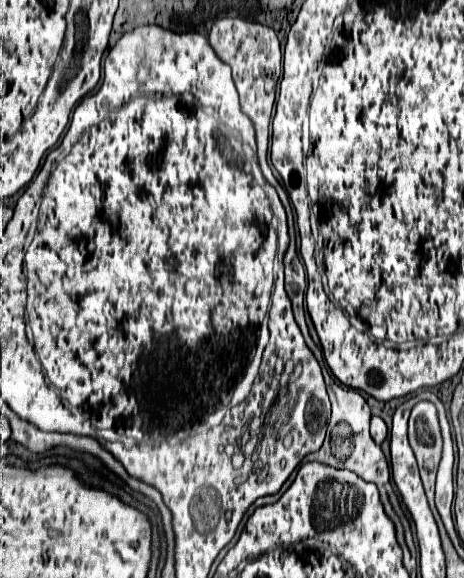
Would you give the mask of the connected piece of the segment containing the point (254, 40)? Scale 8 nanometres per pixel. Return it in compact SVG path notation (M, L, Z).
M220 16L215 20L208 39L210 45L214 47L216 55L222 61L228 61L228 65L232 67L232 77L234 77L236 89L240 93L242 111L254 121L256 141L258 141L258 159L260 159L262 173L278 189L278 195L284 201L284 205L290 205L284 187L276 181L268 161L266 161L268 127L270 127L272 105L274 105L274 89L276 89L278 77L282 73L282 53L280 53L280 41L276 37L276 31L272 27L260 25L256 21L248 21L248 19L242 19L241 17Z

